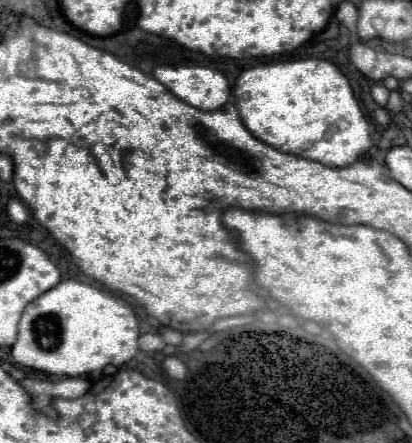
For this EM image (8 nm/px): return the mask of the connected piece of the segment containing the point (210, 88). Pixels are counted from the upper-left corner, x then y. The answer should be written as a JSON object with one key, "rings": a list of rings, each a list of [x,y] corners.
{"rings":[[[159,65],[155,67],[153,77],[175,97],[203,111],[215,111],[229,101],[227,79],[209,67]]]}

